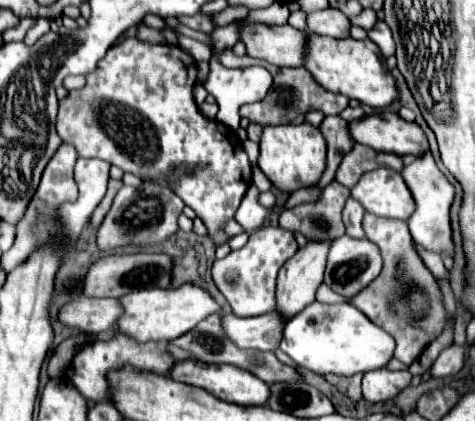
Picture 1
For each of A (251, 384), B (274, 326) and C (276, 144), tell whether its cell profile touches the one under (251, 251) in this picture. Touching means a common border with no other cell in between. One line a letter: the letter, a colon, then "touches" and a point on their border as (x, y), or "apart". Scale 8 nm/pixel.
A: apart
B: touches (252, 316)
C: apart

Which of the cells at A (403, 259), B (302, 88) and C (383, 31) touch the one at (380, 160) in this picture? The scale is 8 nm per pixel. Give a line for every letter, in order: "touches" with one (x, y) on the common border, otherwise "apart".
A: apart
B: apart
C: apart

